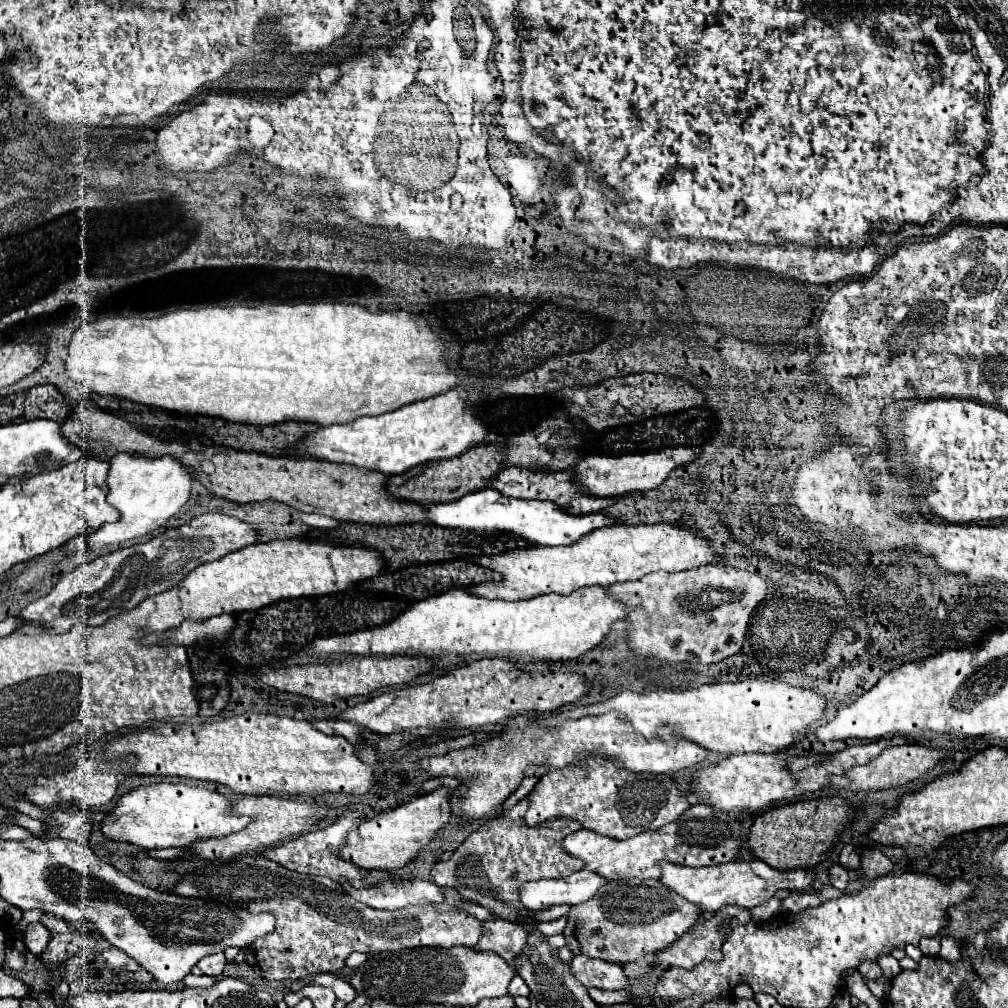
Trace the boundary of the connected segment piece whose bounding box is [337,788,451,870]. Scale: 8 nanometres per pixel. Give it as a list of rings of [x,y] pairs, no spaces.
[[[437,788],[425,796],[413,798],[407,804],[401,804],[389,812],[381,812],[361,822],[357,830],[349,832],[347,842],[341,844],[341,848],[337,848],[337,856],[365,870],[403,868],[433,838],[433,834],[447,824],[449,814],[451,814],[447,798],[449,798],[449,790]]]

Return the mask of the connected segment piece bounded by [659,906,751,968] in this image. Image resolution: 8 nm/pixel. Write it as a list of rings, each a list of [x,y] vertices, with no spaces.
[[[733,906],[721,908],[721,912],[715,912],[711,920],[697,924],[691,932],[681,936],[675,944],[659,952],[661,964],[693,968],[701,960],[721,960],[721,940],[725,940],[725,934],[719,930],[731,918],[737,918],[741,924],[747,924],[751,920],[749,910],[745,908],[733,908]]]

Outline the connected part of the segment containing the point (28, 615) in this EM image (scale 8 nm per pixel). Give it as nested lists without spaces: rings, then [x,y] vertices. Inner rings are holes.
[[[215,512],[201,514],[189,524],[167,530],[145,544],[117,550],[89,564],[83,564],[69,574],[63,574],[57,586],[47,596],[25,606],[19,616],[29,622],[47,624],[55,632],[65,632],[77,622],[99,626],[105,620],[135,608],[141,600],[177,586],[199,564],[217,560],[233,550],[251,546],[255,542],[257,536],[247,522]]]

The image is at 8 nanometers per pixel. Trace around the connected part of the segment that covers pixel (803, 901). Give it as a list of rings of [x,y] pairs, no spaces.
[[[791,892],[789,898],[783,900],[783,910],[789,910],[789,912],[801,912],[805,910],[807,906],[819,906],[821,904],[821,898],[813,892]]]

